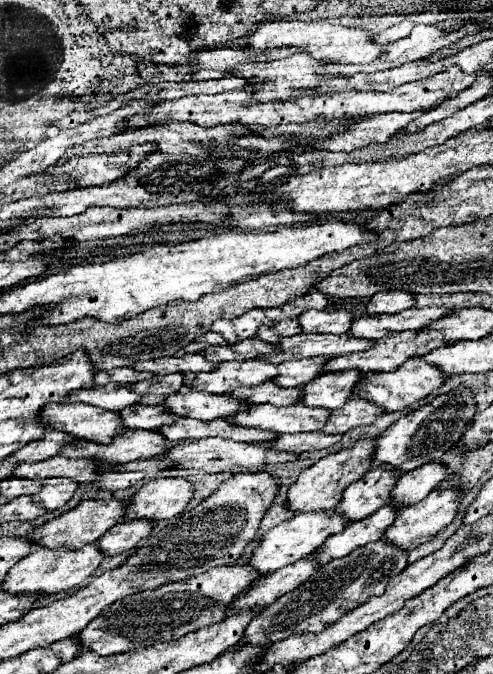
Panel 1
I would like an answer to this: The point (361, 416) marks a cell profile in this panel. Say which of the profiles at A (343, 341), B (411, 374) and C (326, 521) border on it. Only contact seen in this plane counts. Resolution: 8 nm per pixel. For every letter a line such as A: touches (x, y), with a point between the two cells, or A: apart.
A: apart
B: touches (370, 402)
C: apart

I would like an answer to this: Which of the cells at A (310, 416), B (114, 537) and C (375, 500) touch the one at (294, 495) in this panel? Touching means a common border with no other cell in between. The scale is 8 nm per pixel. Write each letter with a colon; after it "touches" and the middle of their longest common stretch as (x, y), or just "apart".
A: apart
B: apart
C: touches (349, 485)

